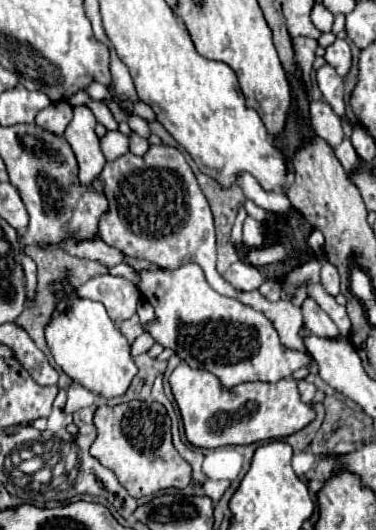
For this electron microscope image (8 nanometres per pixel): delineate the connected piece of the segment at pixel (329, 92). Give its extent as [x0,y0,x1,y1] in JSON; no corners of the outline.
[317,64,345,118]

